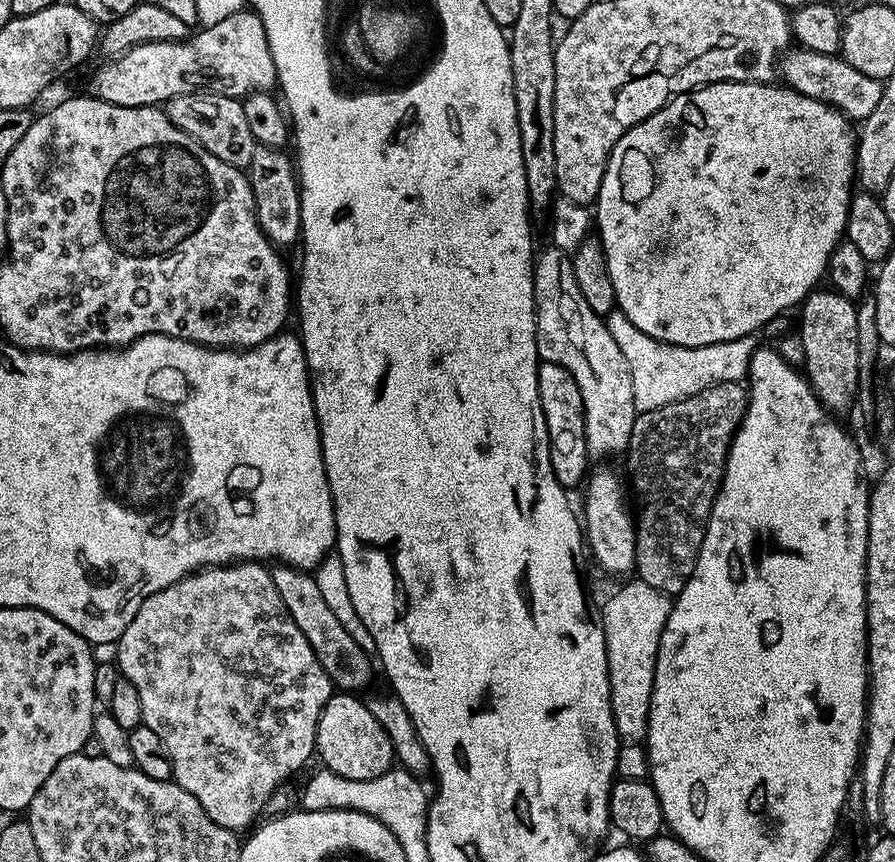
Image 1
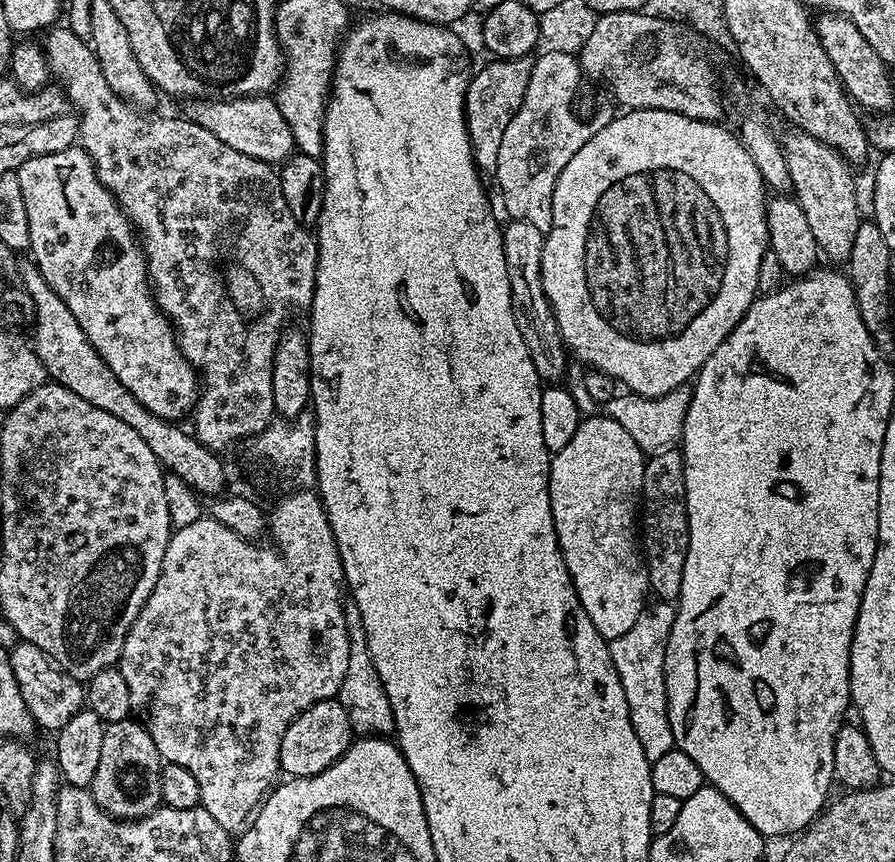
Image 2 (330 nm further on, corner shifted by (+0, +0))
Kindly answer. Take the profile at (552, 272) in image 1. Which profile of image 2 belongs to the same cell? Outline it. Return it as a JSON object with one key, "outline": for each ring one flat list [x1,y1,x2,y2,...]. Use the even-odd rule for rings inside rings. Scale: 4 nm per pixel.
{"outline":[[509,219,507,223,508,225,503,225,502,231,506,266,510,274,512,313,518,322,518,330,522,330,526,350,530,350,530,358,534,358,534,370,538,370,541,381,556,382,563,374,570,356,564,347,564,339,556,325,556,316,548,305,542,286,542,250,546,234,531,222]]}

